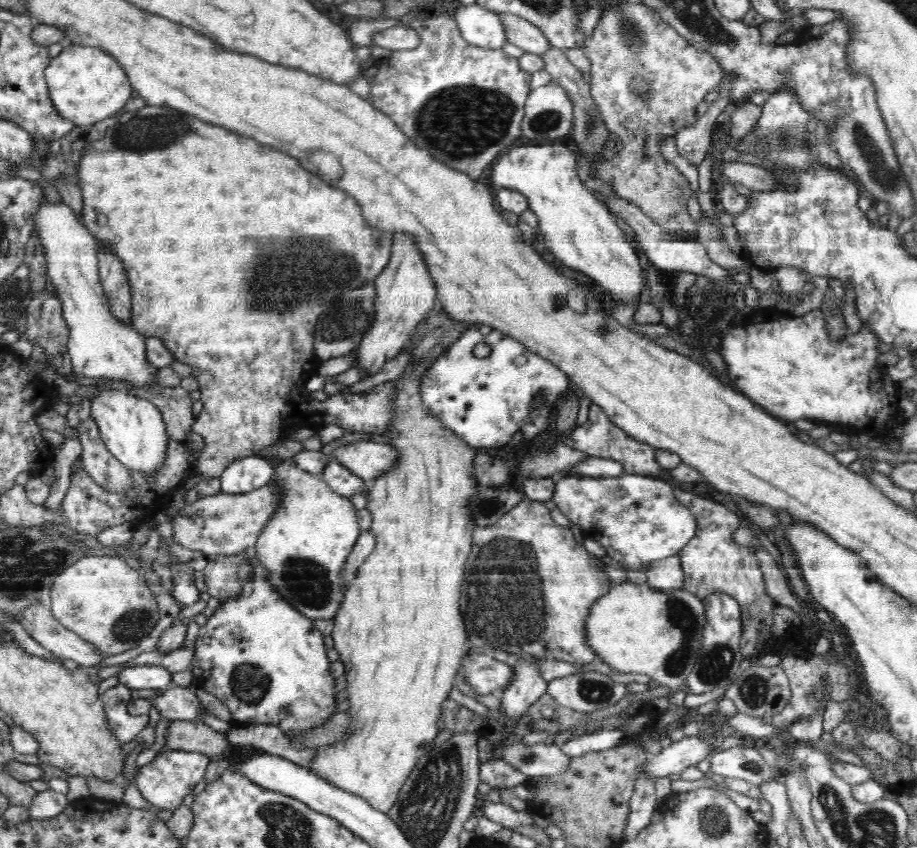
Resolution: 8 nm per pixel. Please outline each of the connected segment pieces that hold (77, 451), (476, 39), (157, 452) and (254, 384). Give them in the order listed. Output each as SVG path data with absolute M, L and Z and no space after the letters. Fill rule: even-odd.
M65 437L64 442L59 447L53 448L53 453L52 465L55 470L55 479L51 484L50 496L42 504L46 509L52 510L59 509L62 499L68 492L72 464L83 453L83 446L79 439Z
M478 3L461 6L454 14L462 38L471 45L486 49L502 49L506 44L505 26L499 13L482 8Z
M104 390L92 400L92 419L99 426L99 433L106 448L134 474L136 471L152 472L163 462L167 449L167 432L162 414L149 399L136 398L122 390Z
M146 105L145 107L137 111L128 111L119 116L118 123L113 127L110 127L110 130L104 134L102 140L96 140L96 142L90 142L88 146L84 146L84 158L82 159L82 165L80 166L79 171L79 188L83 192L83 211L84 214L81 217L81 220L86 225L86 228L93 234L93 237L97 240L98 244L102 245L102 248L106 248L107 252L112 250L114 256L118 256L122 260L123 270L126 272L127 280L131 290L131 300L133 301L132 307L132 318L130 318L130 325L135 331L138 331L140 334L145 337L156 337L159 338L163 345L166 346L168 352L172 354L174 360L182 362L182 364L188 364L192 367L192 376L197 380L199 390L201 392L200 400L204 402L204 410L202 410L200 416L196 417L196 422L193 422L191 426L192 430L198 431L198 434L202 435L206 446L202 449L201 457L198 459L198 471L202 472L204 475L210 477L219 478L223 473L223 470L234 461L247 457L254 454L259 454L266 446L271 446L277 444L286 434L289 428L293 427L298 421L304 427L319 428L323 424L336 424L342 427L345 432L365 432L381 435L386 430L386 425L391 421L391 383L380 383L376 386L371 392L360 392L360 393L343 393L339 392L335 395L329 396L326 401L318 401L308 396L308 391L306 390L305 384L306 381L316 373L318 366L322 362L322 358L319 358L314 350L314 335L315 335L315 326L317 320L325 309L328 306L331 306L335 300L345 292L349 290L354 290L355 288L360 288L363 284L373 282L380 274L382 270L386 269L387 263L390 262L389 258L391 255L391 246L392 246L392 237L394 235L384 235L382 232L377 231L376 229L371 229L367 225L367 222L364 220L362 210L359 209L359 203L351 197L348 197L348 194L343 193L343 190L338 188L332 188L328 184L324 184L322 179L312 176L312 174L306 171L300 163L296 161L293 157L290 157L274 148L268 148L268 146L262 146L258 142L254 142L252 138L242 138L241 135L234 133L233 131L227 130L226 128L220 126L214 126L214 124L206 124L198 118L194 118L191 114L183 113L180 110L171 109L170 107L162 106L150 106ZM152 130L158 132L158 144L150 144L154 140L148 140L148 134L152 134ZM300 398L300 406L304 408L300 415L296 415L294 408L296 407L295 403Z

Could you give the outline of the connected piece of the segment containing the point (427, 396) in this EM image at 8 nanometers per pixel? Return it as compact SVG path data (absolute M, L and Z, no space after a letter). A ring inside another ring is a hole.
M477 323L474 324L474 330L466 330L458 341L454 342L446 353L442 354L442 357L426 370L421 380L421 393L422 402L426 402L426 406L430 406L430 410L434 410L434 414L438 414L438 418L442 418L441 421L446 422L445 425L450 426L450 430L465 438L470 446L478 446L479 449L482 447L484 450L508 444L516 432L522 432L528 440L538 436L542 437L550 422L550 417L556 416L556 413L552 414L551 410L557 409L558 404L566 396L570 396L569 384L567 374L553 362L528 350L521 342L494 327ZM478 344L488 344L490 354L484 358L476 357L474 346ZM516 356L526 356L526 362L516 364L514 362ZM537 395L542 397L540 403L535 402L534 398Z

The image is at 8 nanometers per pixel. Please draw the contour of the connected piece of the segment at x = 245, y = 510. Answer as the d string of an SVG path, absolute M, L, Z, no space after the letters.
M271 483L242 494L219 492L200 497L173 518L173 540L184 548L200 550L210 559L252 551L260 531L275 511L278 498L279 493Z

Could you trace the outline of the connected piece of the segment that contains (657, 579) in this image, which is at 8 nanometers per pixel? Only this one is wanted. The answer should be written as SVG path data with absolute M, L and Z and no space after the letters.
M678 555L654 561L646 570L647 583L656 590L667 591L680 589L683 586L684 573Z

